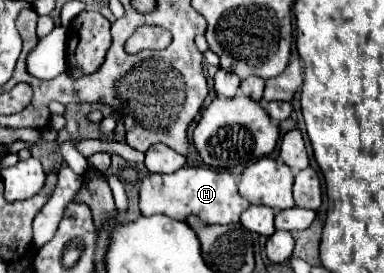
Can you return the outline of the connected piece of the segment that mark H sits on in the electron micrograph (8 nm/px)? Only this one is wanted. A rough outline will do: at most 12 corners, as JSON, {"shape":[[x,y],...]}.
{"shape":[[228,170],[140,180],[142,216],[236,224],[250,206]]}

